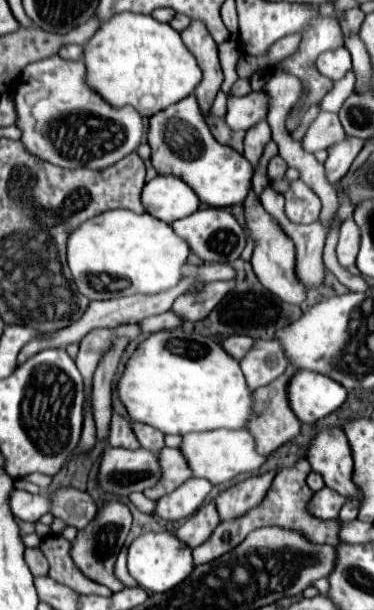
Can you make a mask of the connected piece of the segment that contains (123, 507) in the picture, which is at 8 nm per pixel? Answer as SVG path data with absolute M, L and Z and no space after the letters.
M118 499L104 501L104 505L98 509L92 523L88 527L80 529L76 539L72 541L70 555L72 555L72 561L76 563L76 567L88 579L92 579L92 581L96 581L100 585L106 585L112 591L122 591L124 587L114 577L114 563L116 563L116 555L120 553L120 549L122 549L122 545L124 545L124 541L128 537L130 525L132 525L132 513L130 513L126 503L122 503Z

